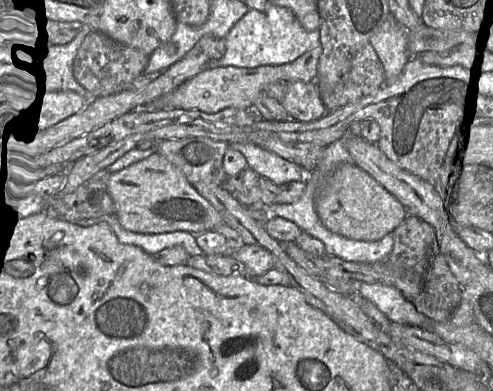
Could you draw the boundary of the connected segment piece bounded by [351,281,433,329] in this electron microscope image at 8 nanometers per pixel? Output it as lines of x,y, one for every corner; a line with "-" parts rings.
351,281
353,294
373,303
391,322
429,329
433,320
420,313
395,287
383,283

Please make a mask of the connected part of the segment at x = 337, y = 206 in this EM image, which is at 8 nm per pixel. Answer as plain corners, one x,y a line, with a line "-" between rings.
342,163
314,199
314,211
329,231
355,240
376,240
391,233
408,212
398,200
369,174
350,163

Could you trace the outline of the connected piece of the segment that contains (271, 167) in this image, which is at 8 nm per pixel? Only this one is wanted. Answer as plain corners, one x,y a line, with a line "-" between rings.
250,142
231,143
228,149
243,153
247,167
260,176
271,179
276,185
306,179
306,171
299,165

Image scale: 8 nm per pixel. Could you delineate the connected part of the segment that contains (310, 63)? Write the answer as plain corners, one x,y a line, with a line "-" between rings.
319,45
296,59
282,65
264,65
256,68
211,65
175,90
160,96
138,110
160,111
174,109
197,109
207,113
216,113
228,108
253,109
256,98
272,82
294,81
311,82
317,78
319,59
322,47

